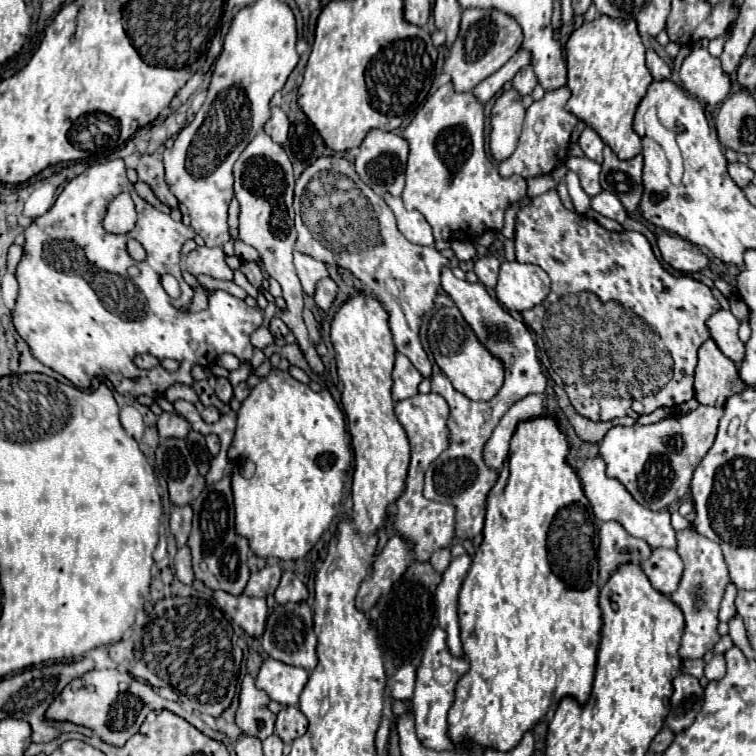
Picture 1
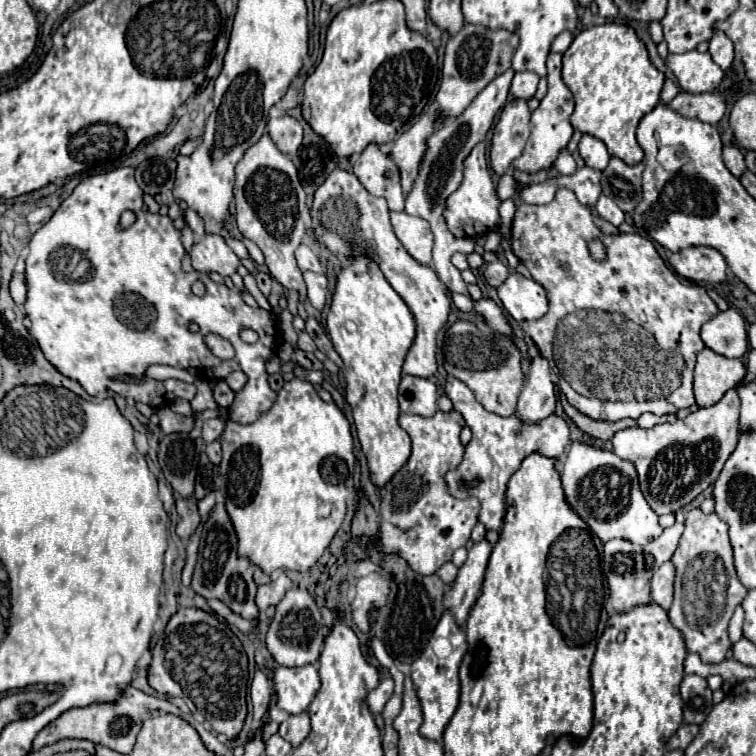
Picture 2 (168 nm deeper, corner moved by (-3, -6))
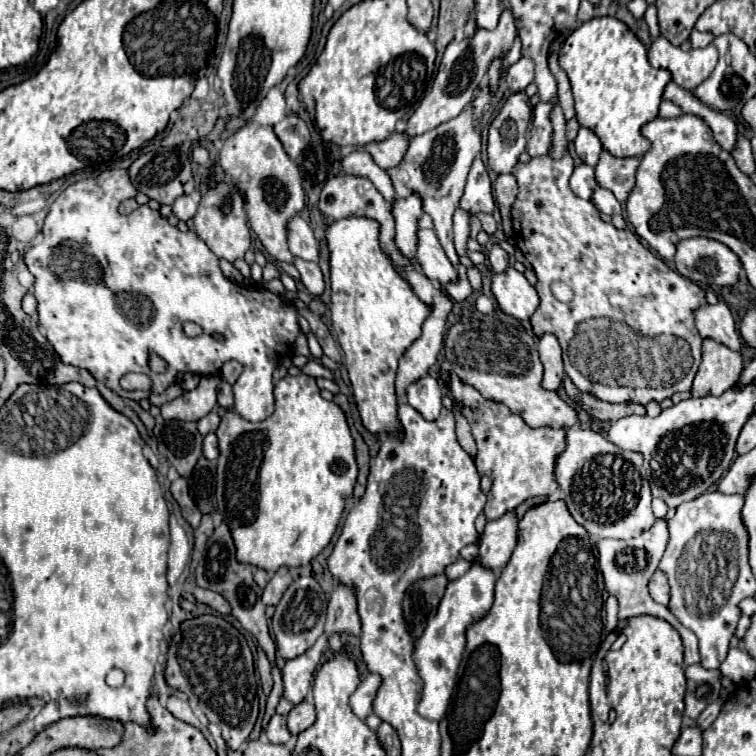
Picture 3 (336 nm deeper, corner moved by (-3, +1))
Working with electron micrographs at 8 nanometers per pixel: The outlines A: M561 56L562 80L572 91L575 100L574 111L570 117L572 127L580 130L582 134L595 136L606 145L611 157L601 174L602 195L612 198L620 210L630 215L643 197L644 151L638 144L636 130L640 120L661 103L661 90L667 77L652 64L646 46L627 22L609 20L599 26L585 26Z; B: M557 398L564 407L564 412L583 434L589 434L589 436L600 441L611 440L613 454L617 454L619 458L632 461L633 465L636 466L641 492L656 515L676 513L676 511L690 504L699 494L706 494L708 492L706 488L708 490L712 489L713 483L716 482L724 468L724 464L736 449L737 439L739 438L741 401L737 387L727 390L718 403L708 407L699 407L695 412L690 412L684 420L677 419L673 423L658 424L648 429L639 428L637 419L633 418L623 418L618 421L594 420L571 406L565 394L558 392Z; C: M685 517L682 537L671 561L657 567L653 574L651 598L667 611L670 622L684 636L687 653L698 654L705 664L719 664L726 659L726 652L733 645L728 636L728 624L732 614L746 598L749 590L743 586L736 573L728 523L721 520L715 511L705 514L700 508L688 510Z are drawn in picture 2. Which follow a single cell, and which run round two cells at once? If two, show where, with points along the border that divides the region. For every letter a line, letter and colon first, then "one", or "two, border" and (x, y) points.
A: two, border (611, 157), (619, 157), (629, 164), (642, 161)
B: two, border (637, 427), (620, 429), (611, 439)
C: two, border (671, 561), (674, 567), (674, 581), (672, 602), (667, 611)

